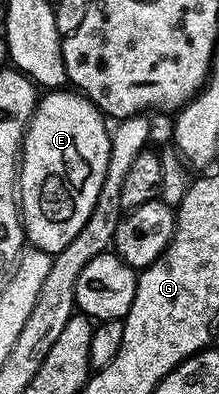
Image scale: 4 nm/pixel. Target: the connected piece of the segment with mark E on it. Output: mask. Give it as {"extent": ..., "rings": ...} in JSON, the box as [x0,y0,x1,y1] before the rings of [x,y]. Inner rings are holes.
{"extent":[17,89,111,257],"rings":[[[75,89],[48,90],[43,99],[40,98],[35,105],[35,112],[27,122],[27,132],[23,134],[23,146],[21,148],[21,166],[17,172],[17,202],[21,208],[21,218],[23,221],[23,233],[26,242],[30,246],[36,247],[39,251],[45,251],[48,255],[54,257],[77,233],[81,233],[81,225],[89,221],[89,213],[93,213],[93,205],[97,205],[97,197],[101,193],[101,185],[105,181],[105,173],[109,165],[109,149],[111,148],[111,131],[109,130],[108,120],[102,111],[87,98],[86,95]]]}

